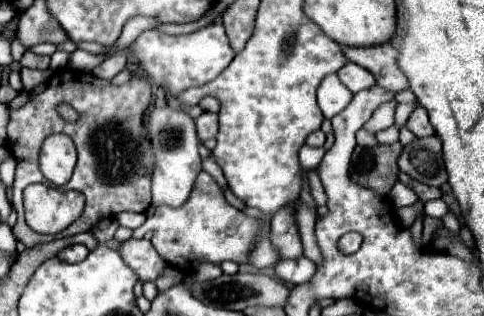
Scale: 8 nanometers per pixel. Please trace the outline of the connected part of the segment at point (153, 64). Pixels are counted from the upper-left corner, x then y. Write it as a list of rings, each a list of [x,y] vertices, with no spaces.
[[[212,23],[206,29],[198,29],[188,35],[160,35],[156,31],[144,31],[130,45],[130,49],[138,57],[148,77],[172,93],[184,91],[188,87],[200,87],[212,81],[234,59],[234,51],[228,43],[222,23]]]

